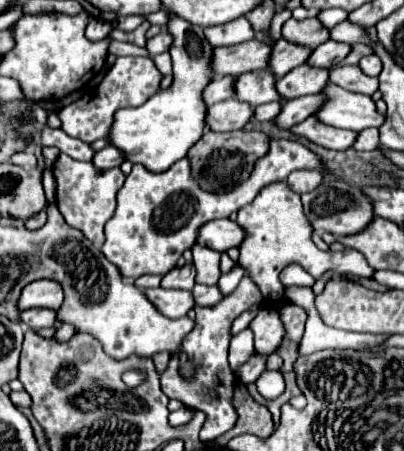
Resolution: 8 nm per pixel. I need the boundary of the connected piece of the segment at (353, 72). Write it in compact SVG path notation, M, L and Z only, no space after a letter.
M352 65L332 69L330 71L330 81L340 85L346 91L352 91L352 93L372 95L374 91L378 91L378 79L364 75L360 67L352 67Z

